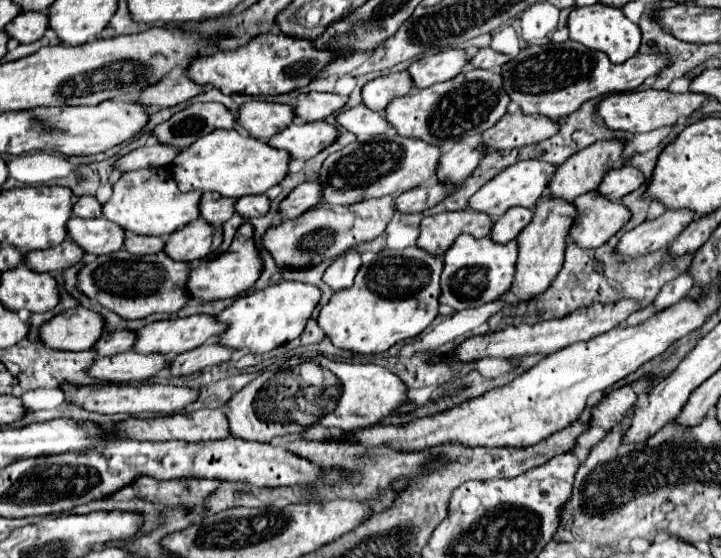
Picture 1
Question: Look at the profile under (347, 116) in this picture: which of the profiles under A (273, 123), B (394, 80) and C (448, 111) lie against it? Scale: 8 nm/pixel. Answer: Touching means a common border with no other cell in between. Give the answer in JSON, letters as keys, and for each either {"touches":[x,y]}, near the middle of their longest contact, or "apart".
{"A":"apart","B":{"touches":[371,109]},"C":{"touches":[386,121]}}

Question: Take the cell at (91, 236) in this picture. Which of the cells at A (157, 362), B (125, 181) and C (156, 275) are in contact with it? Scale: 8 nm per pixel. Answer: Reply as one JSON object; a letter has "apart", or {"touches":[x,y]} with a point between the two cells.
{"A":"apart","B":{"touches":[114,223]},"C":{"touches":[111,252]}}

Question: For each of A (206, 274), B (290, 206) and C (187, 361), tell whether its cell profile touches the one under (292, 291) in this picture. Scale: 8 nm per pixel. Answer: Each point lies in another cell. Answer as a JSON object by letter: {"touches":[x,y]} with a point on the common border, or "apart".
{"A":{"touches":[240,295]},"B":"apart","C":{"touches":[224,345]}}

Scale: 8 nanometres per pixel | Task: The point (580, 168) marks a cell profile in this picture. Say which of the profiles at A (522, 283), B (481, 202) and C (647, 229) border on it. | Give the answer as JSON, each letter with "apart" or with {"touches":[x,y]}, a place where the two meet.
{"A":{"touches":[561,199]},"B":{"touches":[550,177]},"C":"apart"}

